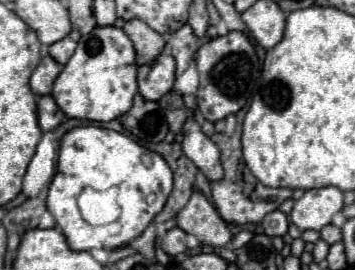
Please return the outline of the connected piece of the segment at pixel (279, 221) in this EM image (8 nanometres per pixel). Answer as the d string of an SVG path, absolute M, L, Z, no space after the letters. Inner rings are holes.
M279 209L277 211L271 211L263 221L263 231L269 235L269 237L283 237L287 233L287 227L289 227L289 221L287 221L287 215L281 213Z

